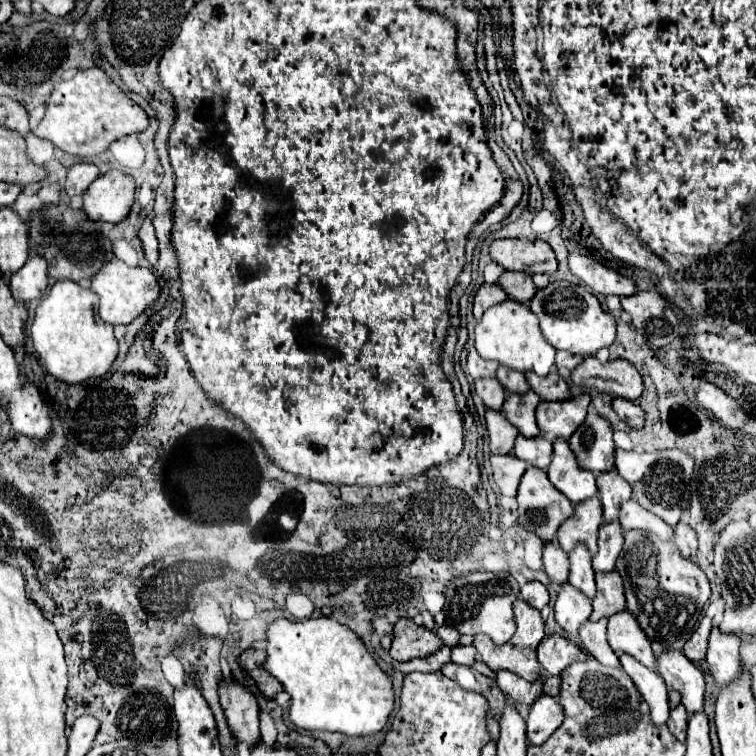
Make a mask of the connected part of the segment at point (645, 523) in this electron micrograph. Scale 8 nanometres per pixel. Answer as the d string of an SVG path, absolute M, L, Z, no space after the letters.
M632 498L620 506L620 524L624 530L632 530L632 528L650 530L662 536L662 540L672 540L672 528L662 518L648 512Z

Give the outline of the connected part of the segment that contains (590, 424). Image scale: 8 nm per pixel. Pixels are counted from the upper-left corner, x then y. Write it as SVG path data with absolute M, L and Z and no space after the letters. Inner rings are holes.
M590 412L584 424L570 436L570 448L582 468L598 474L614 468L614 440L612 426L606 418Z

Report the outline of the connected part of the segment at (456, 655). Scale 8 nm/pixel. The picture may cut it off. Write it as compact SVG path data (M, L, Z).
M456 646L456 648L452 648L452 662L472 666L474 660L476 660L476 648L472 648L472 646Z

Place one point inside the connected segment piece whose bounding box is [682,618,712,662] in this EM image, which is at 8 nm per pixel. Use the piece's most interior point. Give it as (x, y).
(695, 649)

